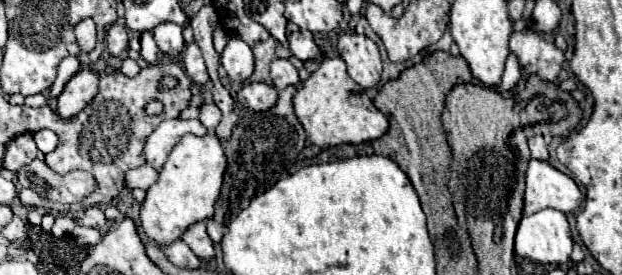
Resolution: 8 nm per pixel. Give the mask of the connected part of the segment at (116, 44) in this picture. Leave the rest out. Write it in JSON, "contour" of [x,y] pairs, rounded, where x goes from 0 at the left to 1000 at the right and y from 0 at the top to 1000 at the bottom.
{"contour":[[[188,84],[178,91],[175,113],[172,113],[169,149],[172,149],[172,185],[182,207],[201,193],[201,178],[204,178],[204,113],[201,113],[201,98],[198,91],[188,91]]]}

